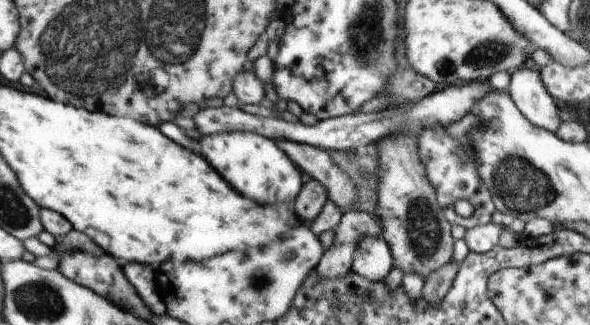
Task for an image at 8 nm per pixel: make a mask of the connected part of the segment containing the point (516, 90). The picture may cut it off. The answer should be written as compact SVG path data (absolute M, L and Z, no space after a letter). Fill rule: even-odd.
M526 66L520 71L510 73L507 91L516 107L532 124L555 134L562 123L557 112L559 105L543 88L537 67Z

